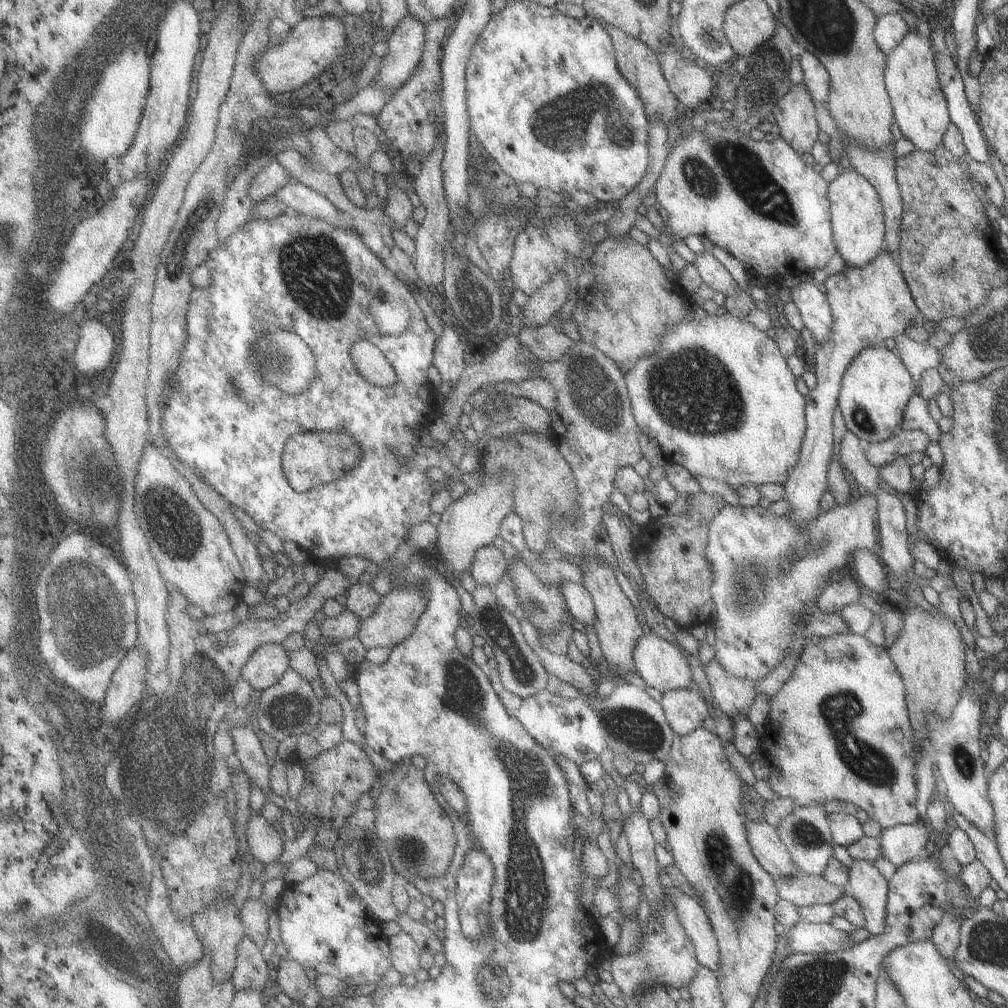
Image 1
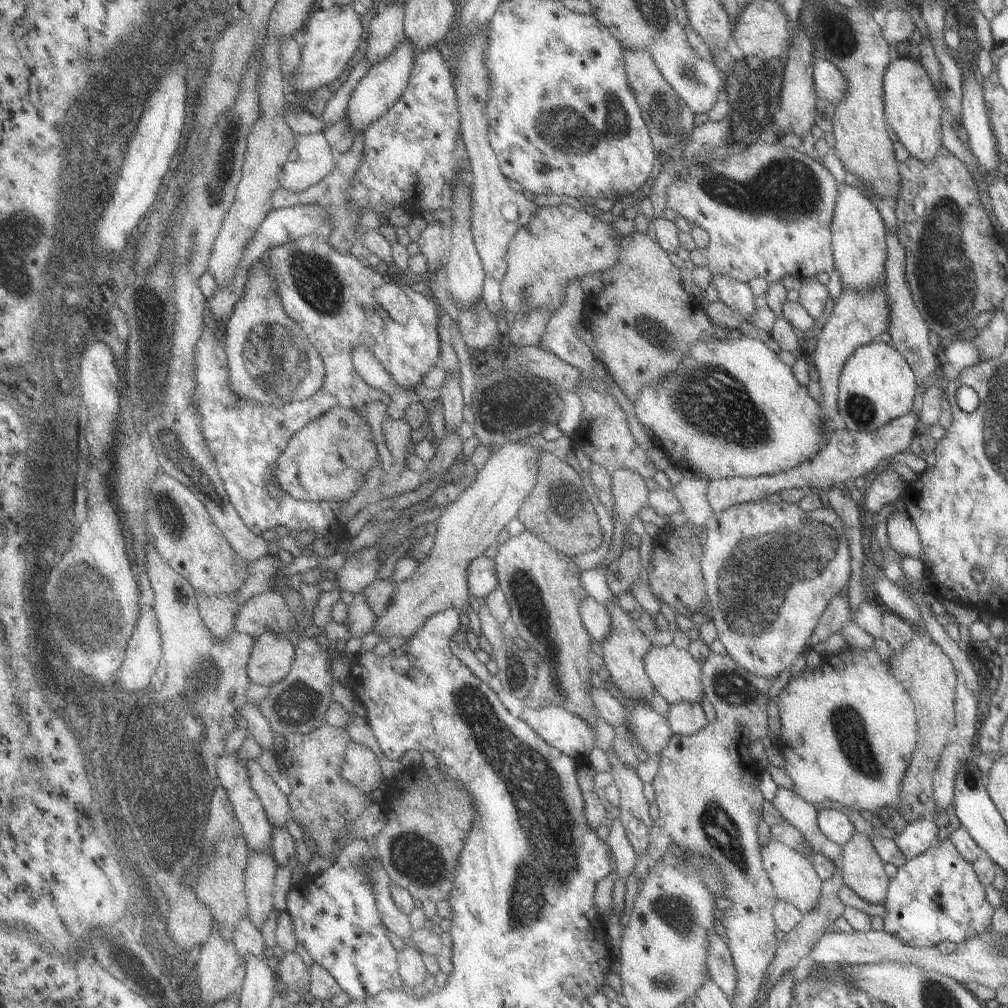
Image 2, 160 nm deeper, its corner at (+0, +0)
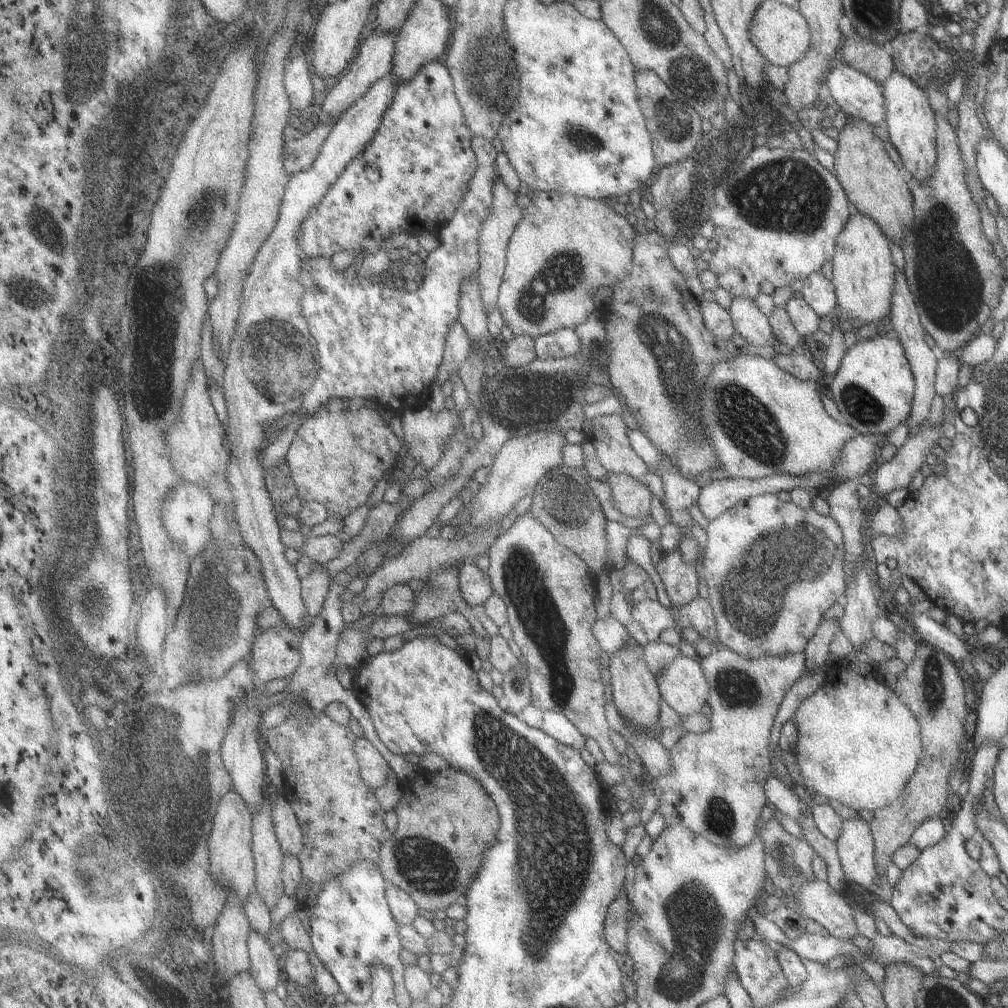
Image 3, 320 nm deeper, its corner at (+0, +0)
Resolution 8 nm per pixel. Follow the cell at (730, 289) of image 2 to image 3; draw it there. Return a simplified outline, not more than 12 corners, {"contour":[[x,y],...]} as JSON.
{"contour":[[754,300],[727,305],[736,332],[749,344],[773,348],[778,338]]}

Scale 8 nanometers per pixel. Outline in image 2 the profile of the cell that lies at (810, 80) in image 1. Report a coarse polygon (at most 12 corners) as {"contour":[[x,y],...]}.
{"contour":[[817,55],[812,81],[818,98],[833,105],[846,91],[841,71]]}

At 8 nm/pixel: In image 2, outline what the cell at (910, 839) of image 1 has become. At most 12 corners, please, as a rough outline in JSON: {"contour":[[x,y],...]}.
{"contour":[[917,819],[891,840],[906,860],[938,842],[937,826]]}

